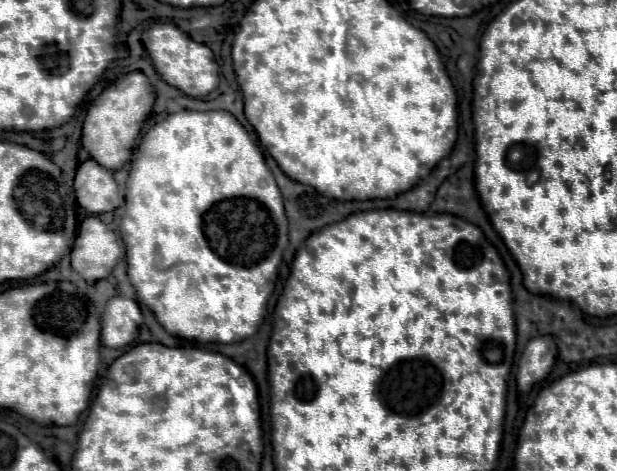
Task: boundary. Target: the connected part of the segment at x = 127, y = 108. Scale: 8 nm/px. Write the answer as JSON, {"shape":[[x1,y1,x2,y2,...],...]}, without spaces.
{"shape":[[140,71,124,75,114,85,106,87,88,109,82,125,82,147,90,153,90,157,98,165,106,167,108,171,122,169,132,155,134,143,140,135,142,123,152,111,152,105,154,105,154,89,148,83,148,77]]}

